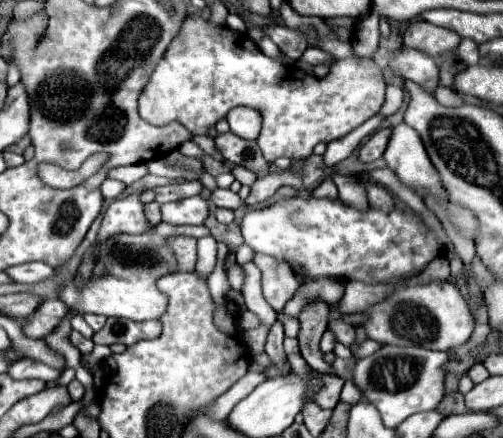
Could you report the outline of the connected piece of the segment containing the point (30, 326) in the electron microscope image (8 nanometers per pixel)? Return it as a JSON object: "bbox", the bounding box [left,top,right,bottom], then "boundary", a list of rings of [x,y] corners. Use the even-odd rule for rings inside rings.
{"bbox":[21,300,69,338],"boundary":[[[45,300],[27,318],[27,322],[21,326],[21,330],[27,338],[43,338],[61,322],[61,318],[67,312],[69,312],[69,306],[63,304],[61,300]]]}

